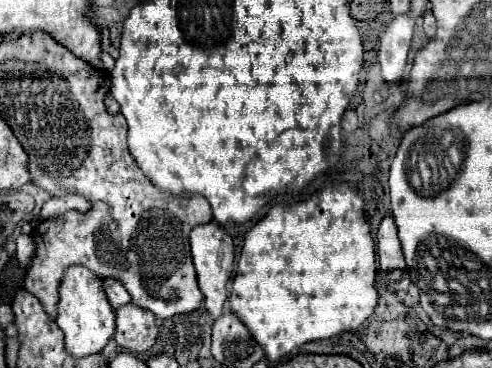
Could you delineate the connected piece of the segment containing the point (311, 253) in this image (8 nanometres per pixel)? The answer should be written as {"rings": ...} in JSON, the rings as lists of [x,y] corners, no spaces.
{"rings":[[[349,184],[327,186],[317,196],[299,202],[289,208],[273,208],[267,218],[281,218],[281,236],[283,236],[283,254],[291,252],[291,274],[293,274],[293,296],[299,298],[299,346],[311,340],[331,338],[345,330],[357,330],[377,306],[375,282],[375,250],[369,236],[369,224],[363,214],[363,198]]]}

